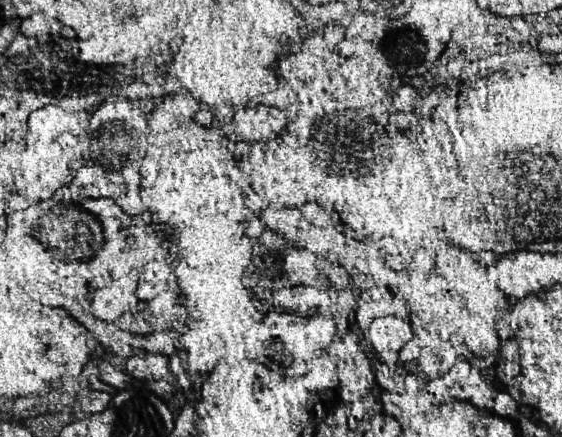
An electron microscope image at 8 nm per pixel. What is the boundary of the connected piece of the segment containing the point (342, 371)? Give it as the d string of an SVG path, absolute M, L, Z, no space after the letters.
M353 322L345 334L327 348L325 354L335 362L339 382L347 390L359 390L361 396L369 394L369 386L373 384L373 368L361 348L361 330L353 326Z

